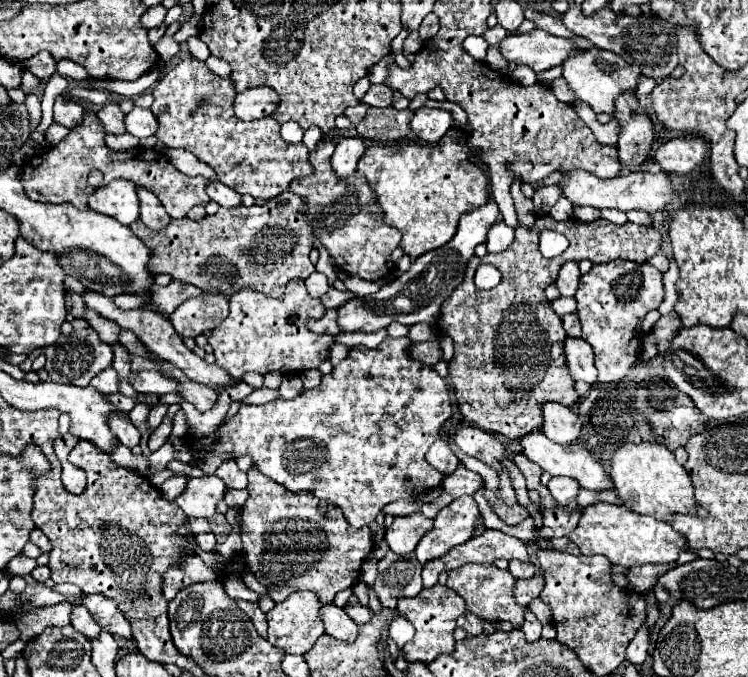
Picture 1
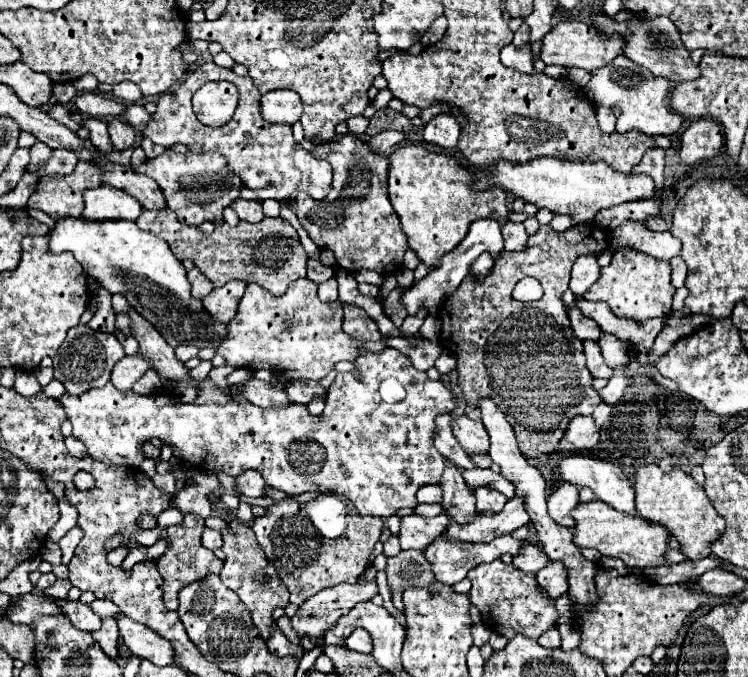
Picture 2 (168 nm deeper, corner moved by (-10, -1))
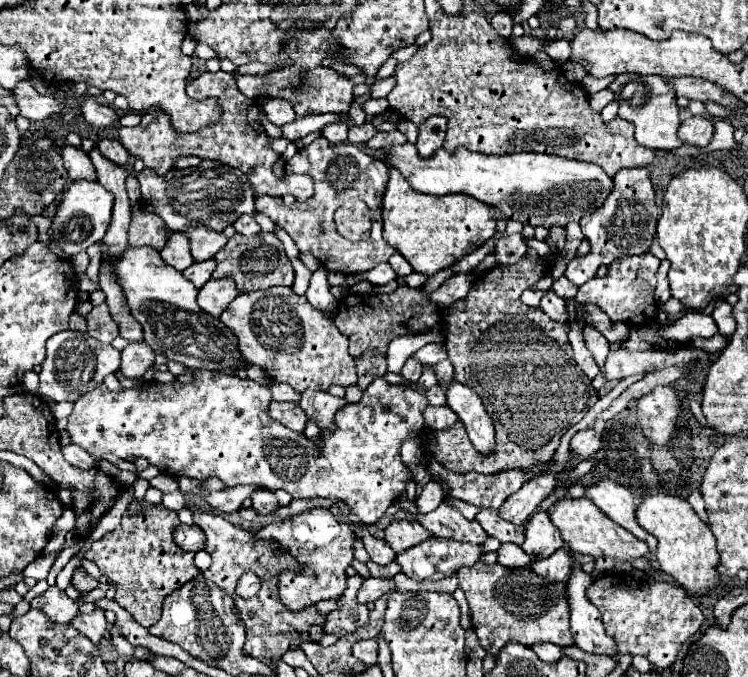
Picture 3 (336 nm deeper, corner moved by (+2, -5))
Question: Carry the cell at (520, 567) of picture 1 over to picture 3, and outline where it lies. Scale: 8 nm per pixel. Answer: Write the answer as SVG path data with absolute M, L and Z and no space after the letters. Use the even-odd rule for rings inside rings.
M502 544L498 550L498 564L506 568L524 568L524 566L530 566L532 560L528 558L528 554L524 554L522 546Z

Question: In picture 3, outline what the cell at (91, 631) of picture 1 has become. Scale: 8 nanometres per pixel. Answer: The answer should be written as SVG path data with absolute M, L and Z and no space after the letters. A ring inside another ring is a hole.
M56 586L48 588L42 596L36 596L30 602L34 608L42 610L48 618L52 618L52 622L68 626L72 624L72 620L80 614L78 604L74 600L70 600L62 590L58 590Z

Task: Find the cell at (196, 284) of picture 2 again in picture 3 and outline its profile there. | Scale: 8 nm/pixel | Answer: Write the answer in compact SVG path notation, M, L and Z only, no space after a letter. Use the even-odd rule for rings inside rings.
M204 260L204 262L194 262L194 264L192 264L190 268L186 268L182 274L184 274L184 278L188 278L190 282L194 282L196 288L202 288L202 286L210 280L214 268L216 268L216 262L214 262L214 260Z

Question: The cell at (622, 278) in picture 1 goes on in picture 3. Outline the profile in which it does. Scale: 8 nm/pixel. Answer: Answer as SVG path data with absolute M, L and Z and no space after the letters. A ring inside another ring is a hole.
M650 252L630 258L618 258L616 262L612 262L612 266L608 266L606 276L602 278L596 276L578 288L576 302L594 302L608 316L626 318L630 324L644 324L650 320L650 316L658 314L658 302L654 300L658 266L660 260Z

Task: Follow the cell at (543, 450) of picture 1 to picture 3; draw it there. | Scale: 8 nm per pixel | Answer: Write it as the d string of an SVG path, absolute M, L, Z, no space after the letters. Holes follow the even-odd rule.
M600 480L598 484L594 486L588 486L586 488L586 494L584 494L588 500L592 500L610 520L614 520L616 524L620 524L622 528L626 528L628 532L632 532L636 538L648 542L650 551L656 551L657 540L648 534L646 530L642 530L636 522L636 500L634 500L634 494L612 482L612 480Z

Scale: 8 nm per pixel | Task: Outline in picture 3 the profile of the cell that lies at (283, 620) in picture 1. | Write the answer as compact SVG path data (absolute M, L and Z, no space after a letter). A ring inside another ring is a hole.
M368 578L368 580L362 582L362 586L358 590L358 602L360 604L372 604L372 602L376 602L382 594L386 594L392 588L394 588L394 582L392 580Z

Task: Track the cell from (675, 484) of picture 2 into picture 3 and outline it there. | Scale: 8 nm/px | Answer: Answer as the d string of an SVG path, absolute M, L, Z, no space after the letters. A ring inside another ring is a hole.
M664 492L642 496L636 510L638 524L658 540L658 564L660 570L674 576L680 586L690 592L706 592L718 584L718 550L716 538L708 524L698 518L694 508L680 496L670 496Z

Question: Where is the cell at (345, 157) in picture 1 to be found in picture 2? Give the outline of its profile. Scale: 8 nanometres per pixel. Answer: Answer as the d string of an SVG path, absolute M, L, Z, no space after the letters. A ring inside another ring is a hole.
M384 130L384 132L376 134L376 136L368 142L368 146L370 146L370 150L376 150L378 153L383 153L389 148L392 148L392 146L404 142L404 138L406 138L406 136L404 136L402 132L396 132L396 130Z

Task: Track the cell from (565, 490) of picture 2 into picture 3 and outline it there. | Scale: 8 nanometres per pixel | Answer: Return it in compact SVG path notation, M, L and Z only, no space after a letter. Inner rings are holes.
M536 512L532 520L526 524L526 540L522 544L524 552L532 560L540 560L556 552L560 546L564 546L560 530L552 524L548 512Z

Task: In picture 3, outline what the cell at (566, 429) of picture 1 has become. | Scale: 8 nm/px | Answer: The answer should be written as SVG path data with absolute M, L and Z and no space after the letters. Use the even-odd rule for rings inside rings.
M588 428L588 430L578 430L572 440L570 440L570 450L574 454L578 454L580 458L588 458L592 454L596 454L600 450L600 436L596 434L596 430Z

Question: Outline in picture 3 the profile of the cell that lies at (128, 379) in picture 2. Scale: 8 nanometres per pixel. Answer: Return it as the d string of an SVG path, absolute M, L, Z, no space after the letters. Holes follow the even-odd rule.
M132 342L122 350L122 364L118 372L126 378L142 378L154 364L154 350L146 342Z

